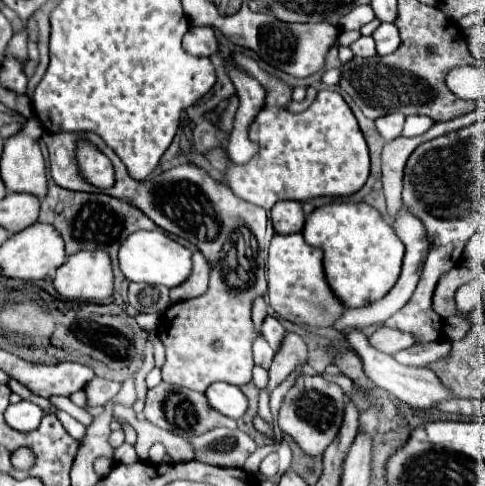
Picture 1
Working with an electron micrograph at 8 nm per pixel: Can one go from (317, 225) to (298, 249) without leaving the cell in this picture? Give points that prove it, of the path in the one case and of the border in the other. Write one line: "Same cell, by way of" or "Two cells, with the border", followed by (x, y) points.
Two cells, with the border (302, 233), (304, 240), (310, 246), (322, 249), (326, 280), (334, 294), (339, 298), (339, 301), (342, 301), (347, 309)

